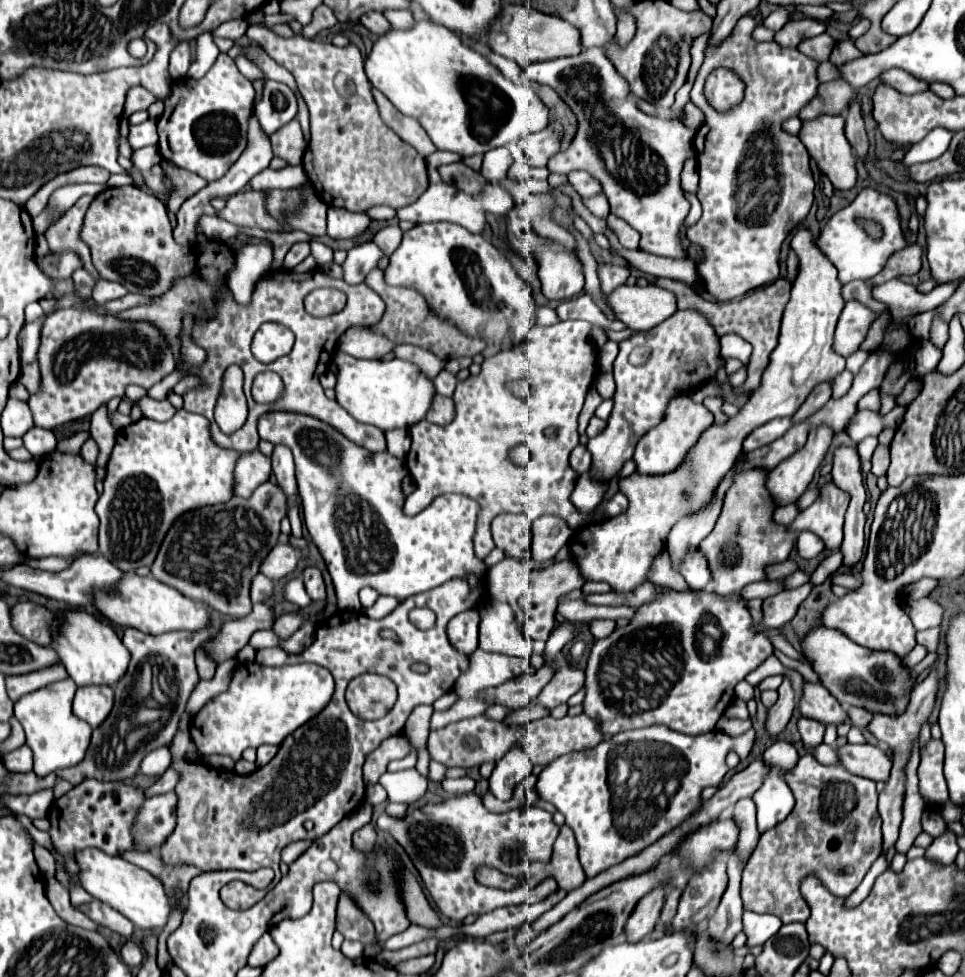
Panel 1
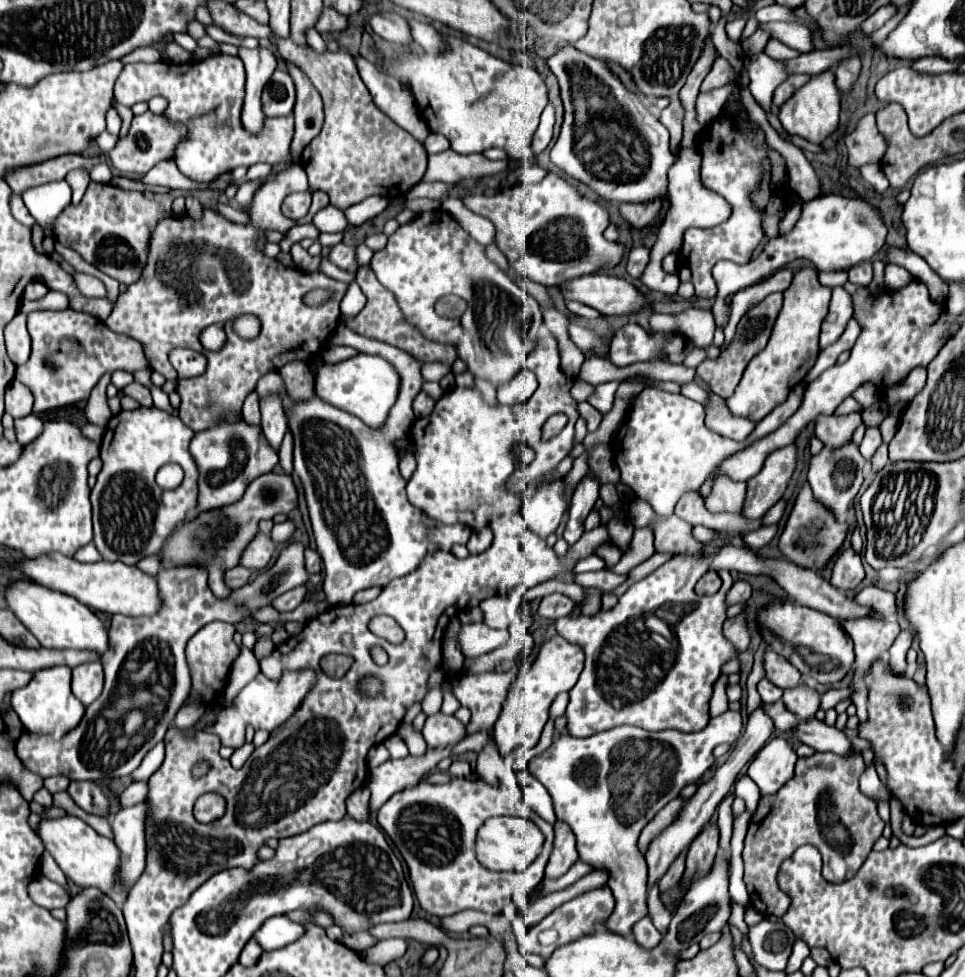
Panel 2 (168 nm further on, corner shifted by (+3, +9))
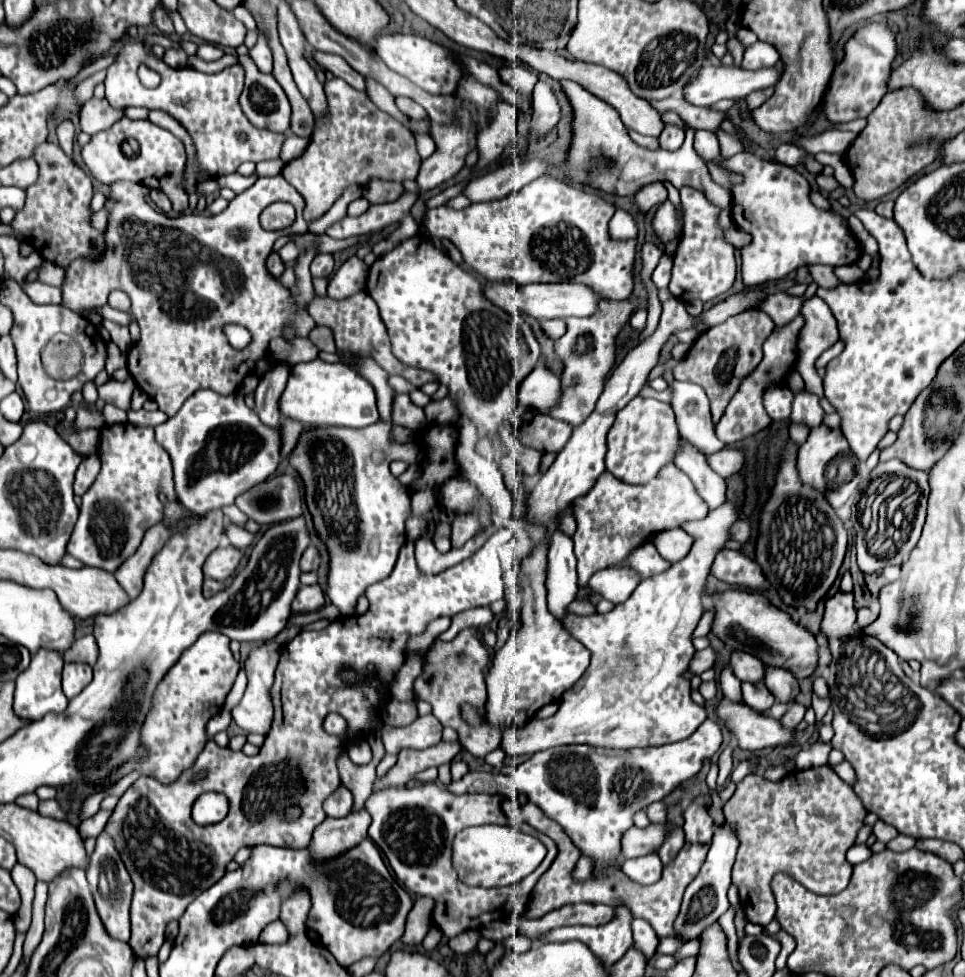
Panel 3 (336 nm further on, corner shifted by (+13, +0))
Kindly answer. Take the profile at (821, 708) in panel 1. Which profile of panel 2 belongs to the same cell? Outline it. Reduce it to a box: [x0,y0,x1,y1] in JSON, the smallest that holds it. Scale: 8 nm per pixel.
[765,651,805,689]

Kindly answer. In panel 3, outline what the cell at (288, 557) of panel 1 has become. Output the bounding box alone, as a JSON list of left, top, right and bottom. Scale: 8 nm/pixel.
[203,546,243,582]

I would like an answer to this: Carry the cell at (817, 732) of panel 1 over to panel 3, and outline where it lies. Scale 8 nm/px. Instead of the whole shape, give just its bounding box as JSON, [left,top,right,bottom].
[765,666,799,702]

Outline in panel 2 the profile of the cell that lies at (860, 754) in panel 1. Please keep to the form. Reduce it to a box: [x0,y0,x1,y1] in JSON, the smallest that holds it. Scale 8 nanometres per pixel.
[795,719,859,757]

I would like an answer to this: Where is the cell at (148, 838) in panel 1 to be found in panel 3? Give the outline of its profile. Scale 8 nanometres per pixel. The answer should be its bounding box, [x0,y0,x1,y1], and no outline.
[85,832,133,942]

